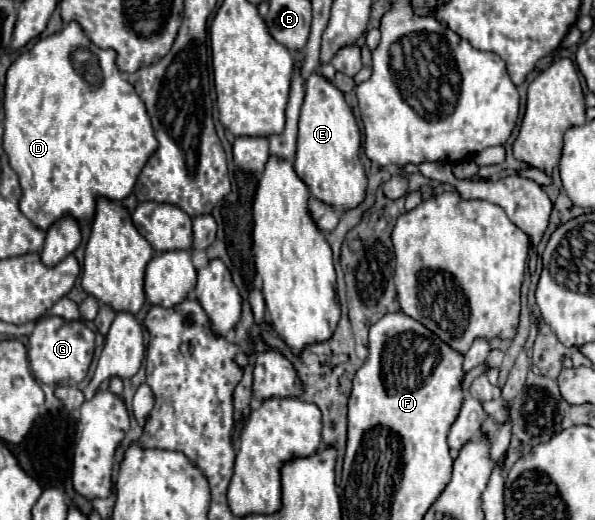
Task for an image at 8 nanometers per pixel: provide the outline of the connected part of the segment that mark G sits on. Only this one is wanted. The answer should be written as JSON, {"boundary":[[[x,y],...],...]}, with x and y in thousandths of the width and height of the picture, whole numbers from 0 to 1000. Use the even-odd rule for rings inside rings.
{"boundary":[[[77,610],[61,621],[50,660],[47,660],[47,694],[57,725],[81,740],[97,737],[134,737],[158,683],[158,640],[141,625],[141,617],[111,617],[104,610]]]}

